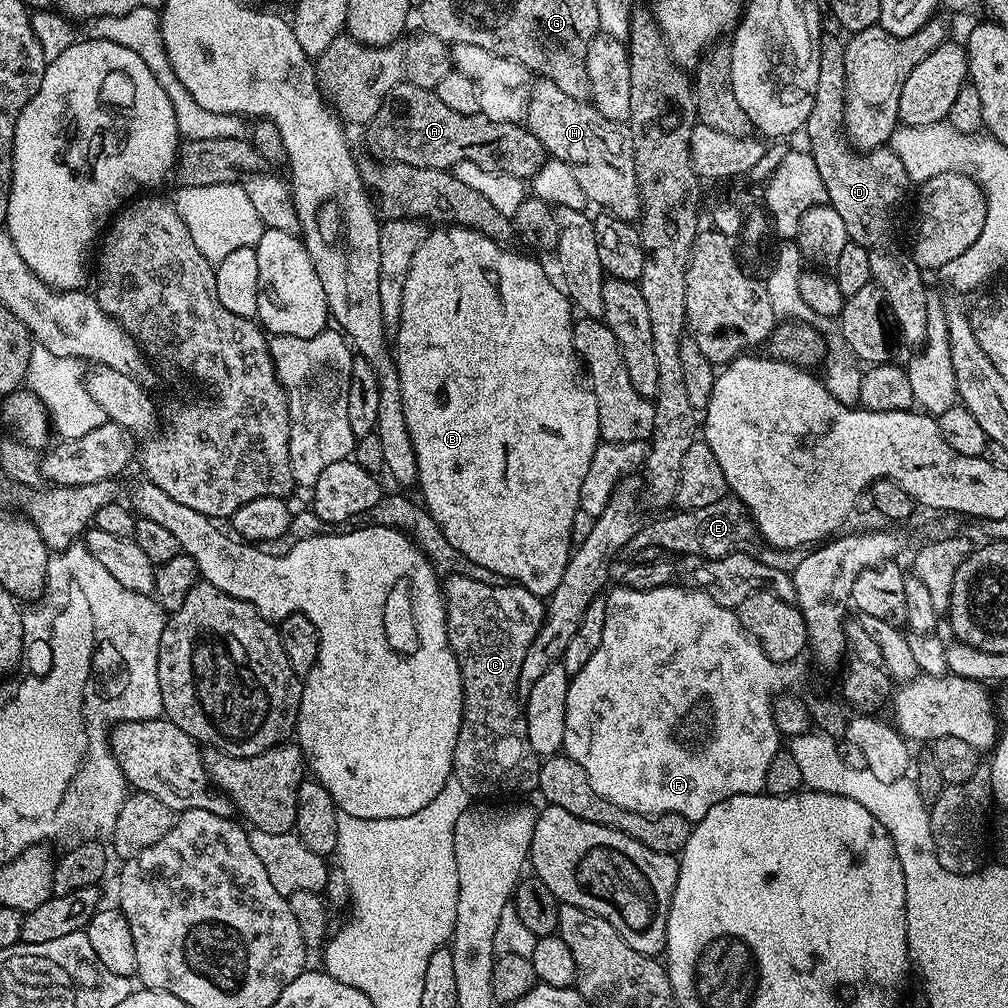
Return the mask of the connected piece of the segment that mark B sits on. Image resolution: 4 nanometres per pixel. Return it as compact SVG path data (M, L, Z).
M436 226L429 231L428 237L421 242L418 250L414 250L414 262L410 262L410 274L406 274L406 287L402 290L402 314L400 315L400 325L394 333L394 359L396 361L396 373L402 386L402 402L404 403L404 413L406 414L406 426L410 430L410 442L414 446L414 454L418 462L418 474L416 475L416 484L420 492L424 495L422 504L427 512L433 516L434 522L441 527L447 541L460 550L466 558L476 562L480 566L486 566L494 574L503 577L505 581L521 584L523 588L528 589L540 599L549 597L549 589L553 588L558 582L562 582L562 574L566 574L568 557L574 551L574 541L572 539L572 527L574 526L574 514L580 511L580 502L582 499L582 486L586 479L586 470L590 470L590 458L594 458L596 445L601 443L600 427L598 426L598 402L591 387L580 385L580 376L582 380L582 368L578 363L578 357L574 346L572 345L572 325L574 323L573 305L570 303L563 287L558 286L557 281L548 277L548 272L531 255L523 256L520 252L511 252L508 246L503 243L491 240L488 236L483 236L481 232L475 232L469 228L458 228L455 226Z

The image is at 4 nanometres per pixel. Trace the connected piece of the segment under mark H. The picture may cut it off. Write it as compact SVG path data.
M540 78L532 86L526 127L551 159L572 167L585 201L601 204L601 209L610 210L619 220L632 222L639 217L640 187L634 174L632 135L621 121L606 118L588 100L570 98L554 82Z

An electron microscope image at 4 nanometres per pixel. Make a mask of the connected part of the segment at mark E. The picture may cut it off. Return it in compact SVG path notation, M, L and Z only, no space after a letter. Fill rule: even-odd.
M729 494L718 502L710 502L710 506L693 508L691 510L676 510L673 516L664 516L661 520L645 523L636 531L634 538L630 538L627 551L635 553L647 547L658 547L661 553L673 554L677 552L680 558L685 556L703 556L705 560L720 560L726 554L735 552L758 553L758 559L766 566L774 566L774 570L782 570L791 574L795 567L802 562L805 549L799 548L770 548L762 547L762 537L748 515L748 509L741 500Z

